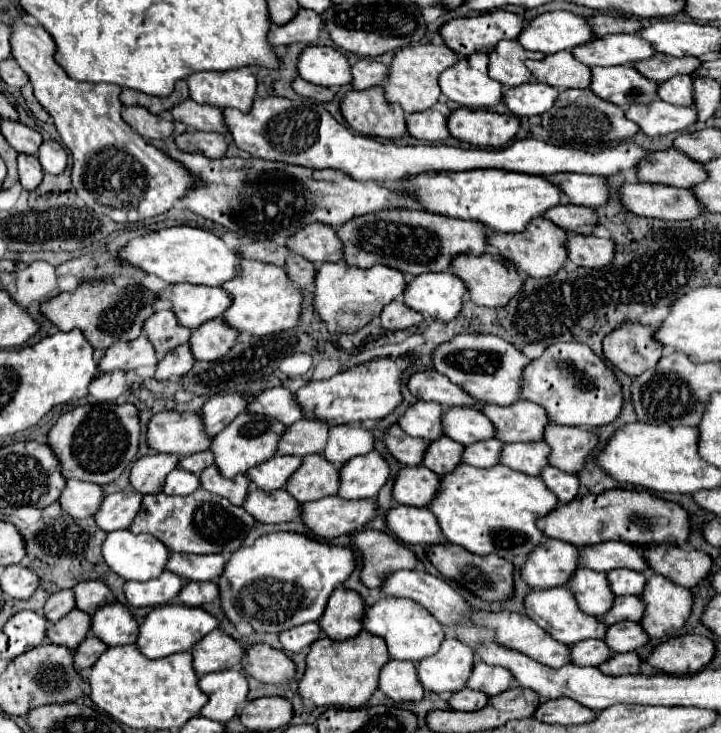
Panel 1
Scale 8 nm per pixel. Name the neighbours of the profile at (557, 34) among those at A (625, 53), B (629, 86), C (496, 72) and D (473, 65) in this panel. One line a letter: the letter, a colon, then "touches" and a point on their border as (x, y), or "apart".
A: touches (584, 44)
B: apart
C: touches (530, 50)
D: apart

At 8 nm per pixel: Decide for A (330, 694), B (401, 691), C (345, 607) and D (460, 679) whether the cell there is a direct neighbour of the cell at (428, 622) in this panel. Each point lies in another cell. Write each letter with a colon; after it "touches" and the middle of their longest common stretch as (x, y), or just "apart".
A: touches (381, 638)
B: touches (404, 660)
C: touches (363, 617)
D: touches (435, 653)

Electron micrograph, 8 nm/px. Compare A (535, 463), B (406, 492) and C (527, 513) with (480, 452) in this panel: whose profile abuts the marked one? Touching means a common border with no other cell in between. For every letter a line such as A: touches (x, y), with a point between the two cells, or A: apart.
A: touches (501, 453)
B: apart
C: touches (480, 466)

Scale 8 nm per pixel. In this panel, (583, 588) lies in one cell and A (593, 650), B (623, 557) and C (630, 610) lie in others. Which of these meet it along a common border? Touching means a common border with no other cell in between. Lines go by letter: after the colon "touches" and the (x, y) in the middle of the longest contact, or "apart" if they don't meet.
A: apart
B: touches (593, 569)
C: touches (612, 607)

